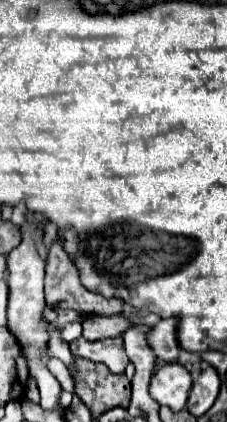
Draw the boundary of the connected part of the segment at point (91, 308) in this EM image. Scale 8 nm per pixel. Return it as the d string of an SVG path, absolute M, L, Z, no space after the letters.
M58 237L50 249L50 259L48 259L48 267L46 267L46 303L52 307L60 307L60 309L74 309L82 315L106 315L106 317L118 315L122 311L122 307L126 305L122 299L118 299L118 297L108 299L100 293L88 291L86 287L78 287L78 269L74 265L72 257L64 251L62 243L64 243L64 239Z

